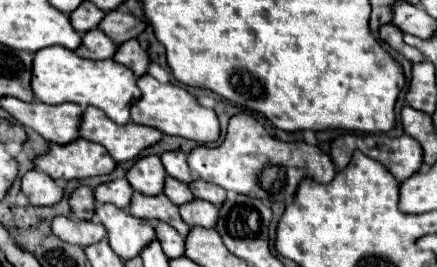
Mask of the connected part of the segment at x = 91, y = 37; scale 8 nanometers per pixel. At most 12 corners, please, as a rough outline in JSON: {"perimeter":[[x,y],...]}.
{"perimeter":[[99,28],[83,34],[75,52],[81,58],[113,58],[117,44]]}

